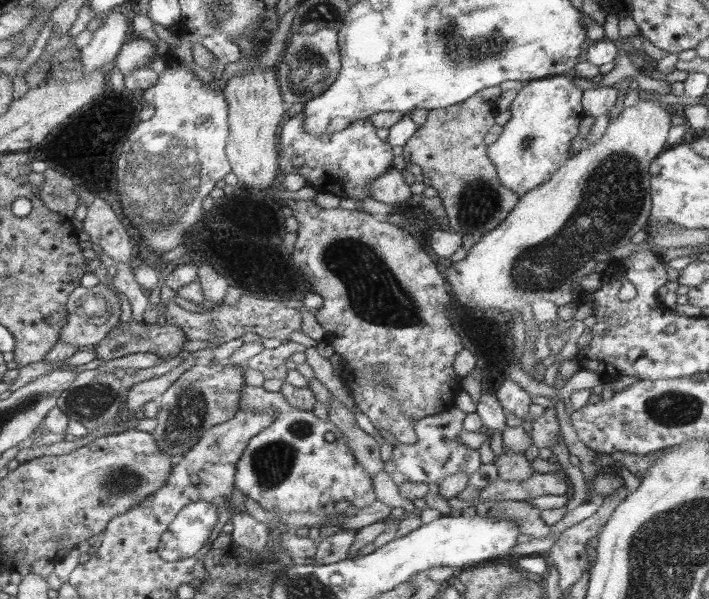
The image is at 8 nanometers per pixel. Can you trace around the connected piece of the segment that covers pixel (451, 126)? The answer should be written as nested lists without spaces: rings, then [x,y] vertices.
[[[493,86],[453,107],[430,110],[426,122],[417,127],[417,131],[403,146],[402,158],[407,163],[418,164],[424,176],[422,182],[438,191],[452,230],[462,236],[472,235],[477,240],[500,226],[519,201],[516,192],[512,192],[501,183],[500,176],[497,175],[497,167],[488,155],[488,144],[484,142],[484,137],[492,128],[492,124],[495,124],[494,104],[500,94],[502,94],[500,87]]]

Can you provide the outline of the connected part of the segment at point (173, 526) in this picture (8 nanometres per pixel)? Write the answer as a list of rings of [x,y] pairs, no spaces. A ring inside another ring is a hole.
[[[192,502],[178,512],[164,531],[156,552],[166,562],[190,558],[208,542],[216,523],[218,510],[214,504]]]

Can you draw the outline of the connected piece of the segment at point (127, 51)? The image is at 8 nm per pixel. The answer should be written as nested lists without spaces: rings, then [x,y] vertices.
[[[140,37],[124,44],[112,65],[117,66],[125,75],[134,69],[148,66],[158,54],[157,48],[152,42]]]

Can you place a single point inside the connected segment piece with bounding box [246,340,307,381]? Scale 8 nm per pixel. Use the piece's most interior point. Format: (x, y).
(270, 362)

